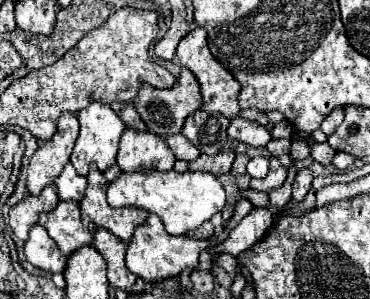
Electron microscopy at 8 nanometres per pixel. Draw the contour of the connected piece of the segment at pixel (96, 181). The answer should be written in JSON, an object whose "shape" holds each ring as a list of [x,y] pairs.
{"shape":[[[92,164],[90,172],[88,172],[88,188],[84,192],[84,198],[80,200],[82,218],[86,224],[94,222],[96,226],[108,228],[118,238],[130,240],[134,228],[146,220],[148,212],[142,208],[132,208],[132,206],[112,208],[104,196],[106,188],[108,188],[108,180]]]}

